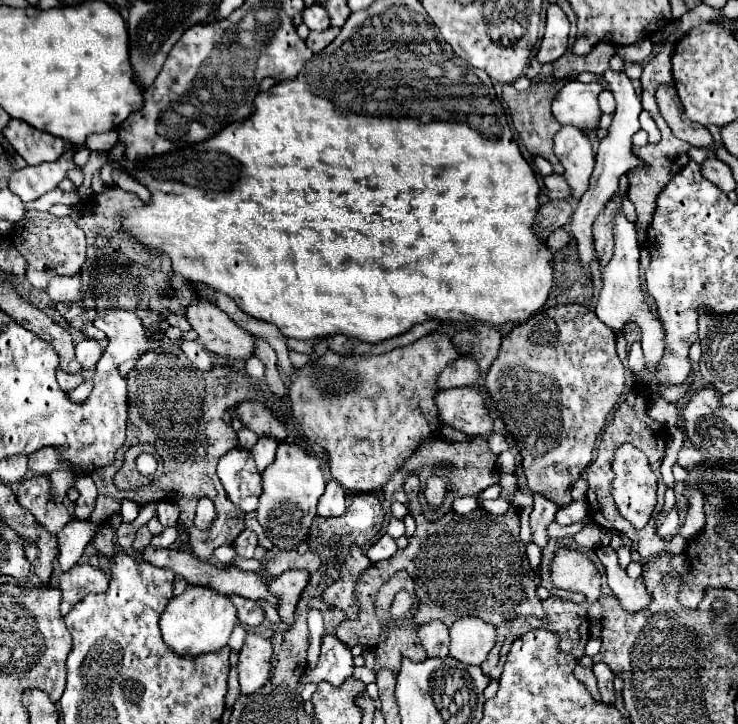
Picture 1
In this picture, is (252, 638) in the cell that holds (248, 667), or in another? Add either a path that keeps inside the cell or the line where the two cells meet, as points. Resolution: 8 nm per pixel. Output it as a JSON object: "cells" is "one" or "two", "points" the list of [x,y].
{"cells":"one","points":[[249,666]]}

